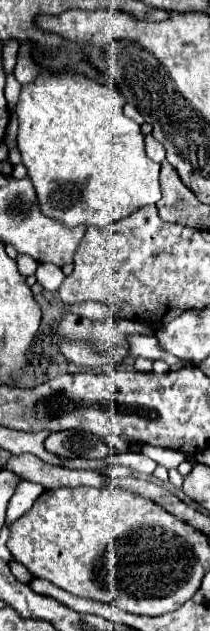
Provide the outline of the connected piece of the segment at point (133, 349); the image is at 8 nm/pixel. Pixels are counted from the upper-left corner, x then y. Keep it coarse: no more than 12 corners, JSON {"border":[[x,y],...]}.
{"border":[[128,336],[129,356],[117,370],[132,370],[137,357],[161,360],[181,360],[165,352],[153,336]]}

